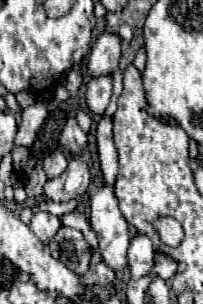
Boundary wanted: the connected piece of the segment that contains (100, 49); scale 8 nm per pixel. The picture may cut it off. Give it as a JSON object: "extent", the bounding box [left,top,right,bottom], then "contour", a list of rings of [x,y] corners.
{"extent":[89,31,121,77],"contour":[[[103,31],[99,39],[91,47],[89,55],[89,75],[99,77],[99,75],[109,75],[117,69],[121,57],[121,39],[117,33]]]}

